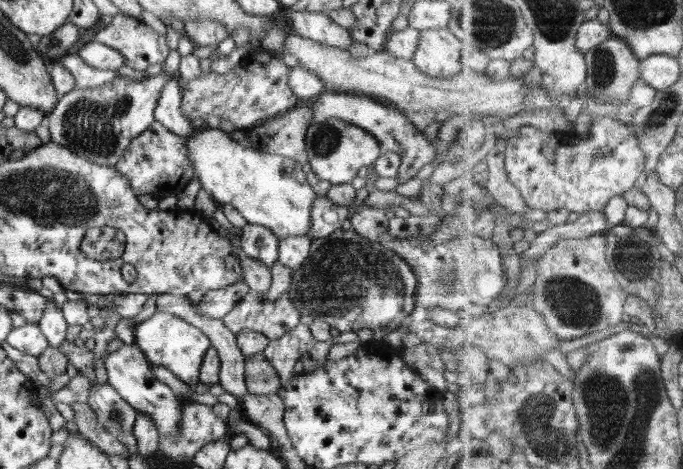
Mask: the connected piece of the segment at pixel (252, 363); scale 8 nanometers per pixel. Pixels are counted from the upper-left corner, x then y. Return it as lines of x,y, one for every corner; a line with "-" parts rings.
263,353
248,356
245,361
244,377
249,394
269,395
278,391
282,382

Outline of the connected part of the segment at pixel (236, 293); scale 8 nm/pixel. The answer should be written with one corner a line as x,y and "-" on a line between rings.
244,280
236,282
228,288
220,288
220,290
210,290
196,305
196,310
202,314
202,317
222,321
226,314
234,308
234,305
244,299
246,294
250,292
248,284

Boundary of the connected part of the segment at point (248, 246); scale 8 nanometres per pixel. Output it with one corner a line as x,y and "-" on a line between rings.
249,223
242,230
243,234
240,239
241,256
262,261
264,266
271,270
271,267
279,258
279,240
277,237
262,226

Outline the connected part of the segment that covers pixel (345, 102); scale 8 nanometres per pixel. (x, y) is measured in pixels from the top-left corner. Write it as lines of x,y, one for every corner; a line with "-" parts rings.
323,92
312,103
312,123
324,122
328,118
338,118
342,122
360,126
378,140
382,150
399,154
401,166
397,176
406,181
413,178
420,168
424,168
426,164
436,162
438,157
434,142
429,142
422,131
416,130
416,126
410,120
408,113
402,112
386,102
370,98
368,95

